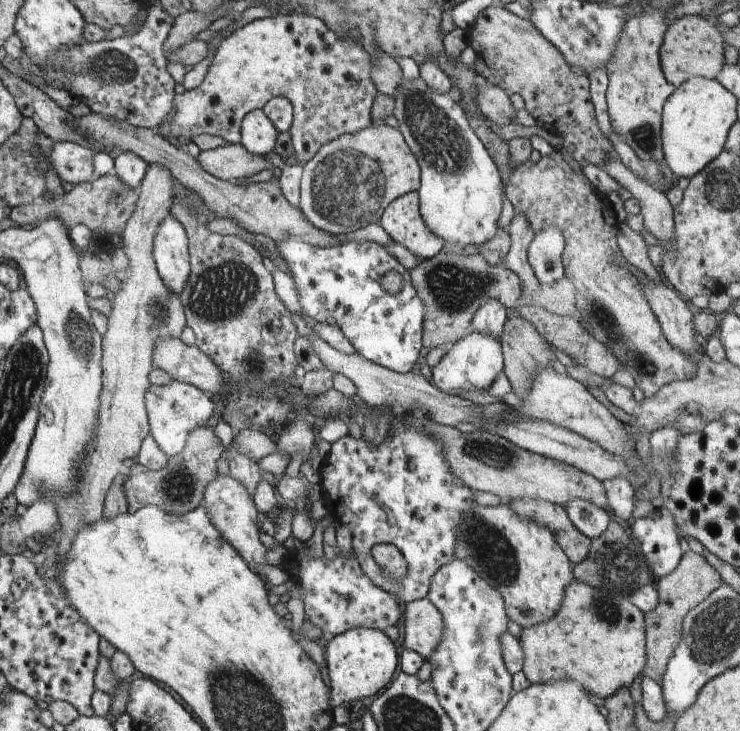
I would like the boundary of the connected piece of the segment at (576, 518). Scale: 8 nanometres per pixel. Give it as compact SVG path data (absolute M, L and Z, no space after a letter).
M583 499L566 502L562 507L577 530L590 540L599 538L608 529L608 524L614 520L606 509L596 507Z

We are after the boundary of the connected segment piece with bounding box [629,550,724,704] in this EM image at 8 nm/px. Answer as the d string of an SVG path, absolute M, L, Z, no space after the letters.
M692 550L682 556L674 572L660 580L655 580L654 586L659 595L659 602L653 611L644 613L646 665L643 669L644 675L639 675L629 688L634 702L642 704L640 684L644 676L656 681L661 686L663 672L667 666L667 661L678 645L686 614L694 606L701 604L723 583L721 575L705 560L704 556L694 553Z

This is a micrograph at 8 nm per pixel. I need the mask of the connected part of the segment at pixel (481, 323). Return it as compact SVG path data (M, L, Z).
M490 296L490 300L480 305L473 315L470 330L485 333L500 341L501 333L508 320L508 310L497 299Z

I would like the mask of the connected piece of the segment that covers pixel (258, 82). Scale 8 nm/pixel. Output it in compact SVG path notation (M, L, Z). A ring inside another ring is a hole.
M295 12L288 15L278 13L236 28L221 42L204 82L194 90L180 89L176 93L174 113L160 126L164 132L188 138L209 134L222 137L228 143L241 143L241 124L245 117L250 112L263 110L274 97L283 97L293 105L295 126L292 144L297 156L296 164L304 166L326 143L371 126L371 107L378 94L370 77L374 56L370 56L371 51L362 45L360 32L356 28L340 34L320 17Z

